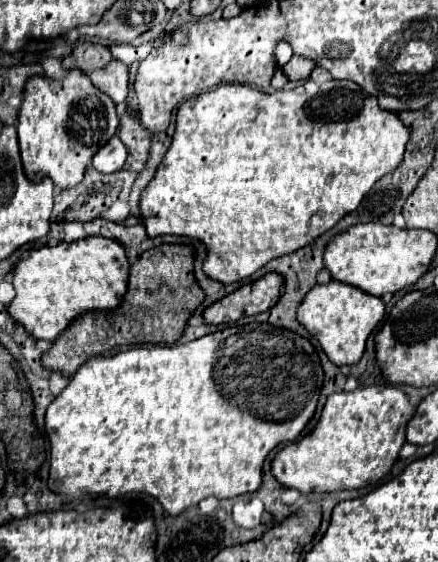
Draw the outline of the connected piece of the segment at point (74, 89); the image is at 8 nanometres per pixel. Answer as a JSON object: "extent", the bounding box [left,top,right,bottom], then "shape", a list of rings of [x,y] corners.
{"extent":[17,69,117,191],"shape":[[[71,69],[61,81],[31,77],[25,83],[23,105],[17,119],[19,149],[27,179],[39,183],[49,177],[53,185],[63,191],[79,185],[95,151],[115,135],[117,123],[115,103],[107,99],[83,71]]]}

